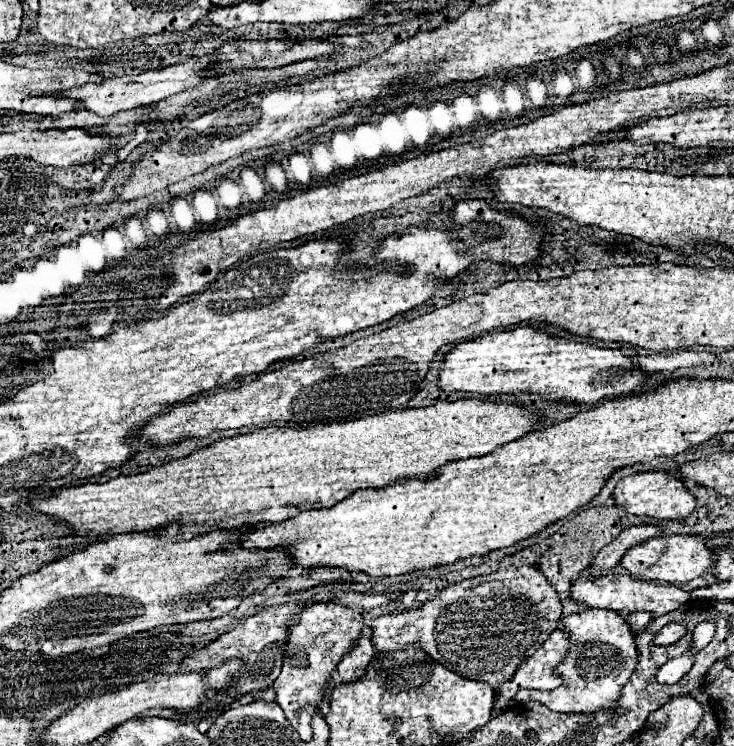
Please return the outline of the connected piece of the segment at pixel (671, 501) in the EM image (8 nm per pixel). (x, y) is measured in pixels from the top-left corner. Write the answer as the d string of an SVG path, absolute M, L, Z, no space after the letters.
M639 472L639 474L625 476L615 486L613 496L615 496L615 504L621 510L637 516L659 518L659 520L685 520L697 508L697 498L685 488L685 484L663 472Z

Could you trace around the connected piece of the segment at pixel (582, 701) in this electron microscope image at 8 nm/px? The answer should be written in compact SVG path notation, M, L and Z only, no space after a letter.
M589 610L571 614L563 618L561 628L573 634L573 650L569 650L569 656L561 662L561 668L557 670L563 676L563 684L549 692L521 690L515 694L515 700L529 702L531 698L545 704L549 710L567 714L615 710L619 706L621 690L639 662L639 652L631 628L613 610Z

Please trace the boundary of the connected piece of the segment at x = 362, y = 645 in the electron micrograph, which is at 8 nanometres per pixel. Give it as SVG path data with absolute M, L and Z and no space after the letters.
M361 636L357 642L357 650L353 650L349 656L343 656L343 660L337 666L337 672L341 676L341 682L357 682L365 676L365 668L373 658L373 644L367 636Z

